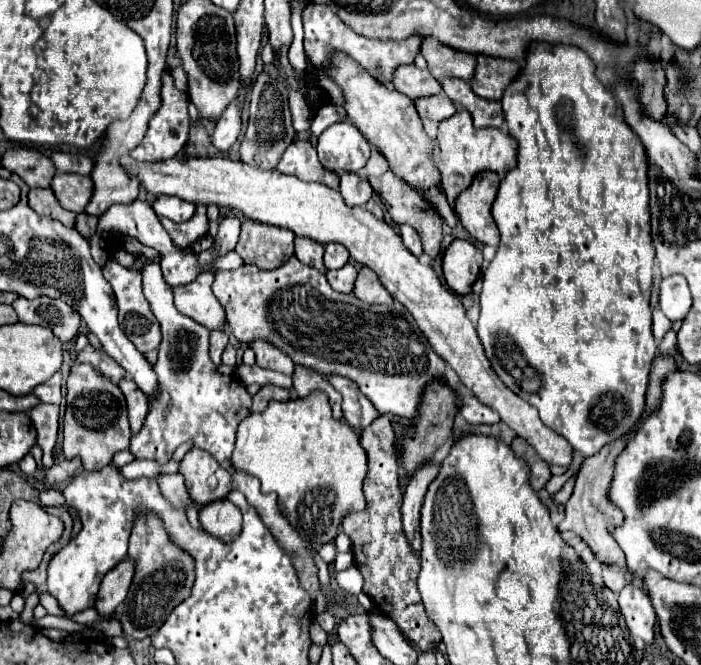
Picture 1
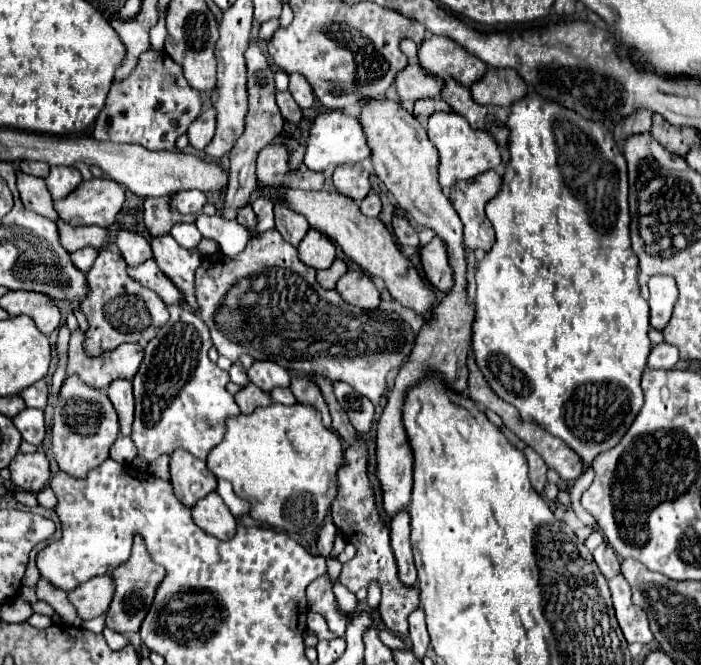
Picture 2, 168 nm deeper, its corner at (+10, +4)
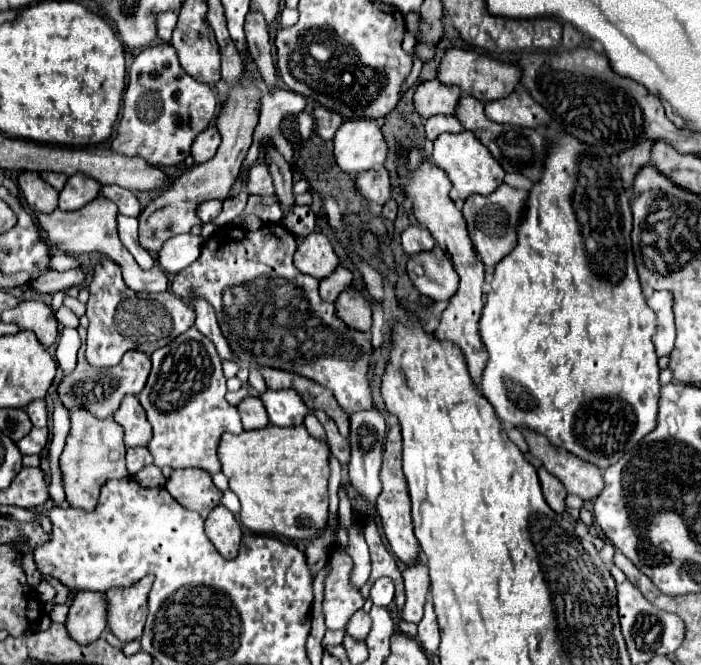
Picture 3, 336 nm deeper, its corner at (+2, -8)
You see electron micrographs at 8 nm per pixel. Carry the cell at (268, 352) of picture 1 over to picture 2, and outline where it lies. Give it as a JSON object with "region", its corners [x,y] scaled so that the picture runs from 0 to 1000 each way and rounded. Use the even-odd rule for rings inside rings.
{"region":[[[365,541],[354,556],[354,565],[359,577],[371,580],[377,589],[385,589],[391,580],[414,580],[414,559],[405,550],[391,547],[385,541]]]}

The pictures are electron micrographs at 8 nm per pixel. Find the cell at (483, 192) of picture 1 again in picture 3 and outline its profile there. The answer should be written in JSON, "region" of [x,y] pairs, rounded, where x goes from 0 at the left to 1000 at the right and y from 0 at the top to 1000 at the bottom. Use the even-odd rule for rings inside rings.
{"region":[[[716,277],[708,289],[702,289],[702,295],[670,295],[662,304],[659,322],[668,337],[668,352],[673,358],[679,382],[693,400],[710,397],[722,382],[728,382],[736,373],[736,343],[748,325],[750,301],[753,301],[750,286]]]}

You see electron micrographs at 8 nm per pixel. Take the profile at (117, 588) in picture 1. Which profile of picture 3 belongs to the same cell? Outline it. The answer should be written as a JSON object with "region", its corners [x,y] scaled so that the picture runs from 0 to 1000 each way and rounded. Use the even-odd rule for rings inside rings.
{"region":[[[111,890],[103,902],[94,950],[111,968],[134,965],[146,956],[151,944],[151,920],[148,920],[148,893],[140,890]]]}

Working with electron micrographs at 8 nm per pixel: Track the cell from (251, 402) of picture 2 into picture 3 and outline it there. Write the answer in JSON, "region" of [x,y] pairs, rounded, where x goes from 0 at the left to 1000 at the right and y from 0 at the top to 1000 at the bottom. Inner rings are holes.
{"region":[[[351,595],[340,611],[340,623],[345,629],[348,647],[368,647],[382,641],[382,626],[377,620],[377,608],[368,595]]]}

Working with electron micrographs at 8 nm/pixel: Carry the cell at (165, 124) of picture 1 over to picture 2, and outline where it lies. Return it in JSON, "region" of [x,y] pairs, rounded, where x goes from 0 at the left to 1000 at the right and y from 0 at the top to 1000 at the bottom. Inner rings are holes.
{"region":[[[211,75],[200,84],[200,99],[174,123],[157,132],[148,165],[137,177],[134,208],[165,217],[200,217],[211,226],[248,226],[248,214],[280,180],[288,162],[285,138],[274,135],[260,114],[260,102],[237,81]]]}

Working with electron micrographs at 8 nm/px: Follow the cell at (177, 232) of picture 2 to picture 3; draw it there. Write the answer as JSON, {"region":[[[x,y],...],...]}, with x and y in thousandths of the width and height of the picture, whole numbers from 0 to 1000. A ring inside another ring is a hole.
{"region":[[[274,352],[245,355],[225,376],[223,391],[237,412],[254,412],[285,385],[288,364],[291,364],[288,355],[274,355]]]}

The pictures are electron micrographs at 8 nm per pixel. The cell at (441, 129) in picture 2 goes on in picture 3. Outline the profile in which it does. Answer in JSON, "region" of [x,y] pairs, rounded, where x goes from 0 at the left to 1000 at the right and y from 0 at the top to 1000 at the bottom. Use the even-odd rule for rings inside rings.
{"region":[[[659,195],[656,202],[628,202],[619,214],[619,229],[616,229],[616,244],[636,259],[636,265],[645,274],[645,289],[642,298],[653,313],[659,313],[662,301],[673,292],[688,292],[696,295],[705,289],[716,271],[719,271],[719,256],[713,247],[702,238],[696,223],[668,195]]]}

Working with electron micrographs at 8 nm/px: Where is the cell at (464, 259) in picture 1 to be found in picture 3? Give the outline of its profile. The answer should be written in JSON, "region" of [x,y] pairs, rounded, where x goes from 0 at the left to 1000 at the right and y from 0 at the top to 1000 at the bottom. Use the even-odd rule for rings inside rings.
{"region":[[[628,370],[585,385],[582,415],[591,430],[616,451],[642,451],[653,433],[653,412]]]}

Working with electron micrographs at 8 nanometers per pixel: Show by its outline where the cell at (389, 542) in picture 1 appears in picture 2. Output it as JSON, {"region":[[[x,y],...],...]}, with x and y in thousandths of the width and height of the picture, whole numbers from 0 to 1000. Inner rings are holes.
{"region":[[[451,568],[451,577],[456,580],[468,611],[471,611],[471,623],[474,623],[474,647],[491,659],[494,665],[499,665],[496,677],[491,680],[494,689],[494,701],[485,707],[482,713],[482,731],[485,740],[471,764],[474,773],[474,785],[479,788],[479,794],[488,800],[491,812],[508,821],[508,836],[494,845],[488,851],[488,863],[485,863],[485,875],[499,887],[499,890],[511,890],[514,884],[525,884],[528,875],[539,875],[542,887],[545,887],[545,902],[539,911],[539,923],[545,929],[545,935],[551,938],[551,944],[556,944],[562,953],[568,956],[579,956],[582,953],[582,926],[596,914],[596,884],[593,881],[576,881],[568,869],[568,848],[562,839],[562,830],[556,824],[556,791],[553,785],[542,776],[542,767],[536,761],[536,749],[534,749],[534,737],[528,731],[528,719],[525,719],[525,671],[519,665],[519,659],[508,650],[508,644],[499,638],[496,626],[488,620],[476,589],[474,589],[474,577],[462,568]]]}

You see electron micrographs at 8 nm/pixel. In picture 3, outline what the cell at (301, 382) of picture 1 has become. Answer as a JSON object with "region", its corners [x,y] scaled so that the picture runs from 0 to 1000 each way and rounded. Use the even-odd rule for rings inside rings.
{"region":[[[451,617],[448,623],[451,623],[451,629],[456,632],[456,638],[459,638],[459,641],[462,641],[462,647],[465,647],[465,656],[468,656],[468,668],[471,668],[474,683],[485,692],[485,698],[488,698],[488,701],[494,701],[494,698],[499,695],[499,665],[496,665],[494,659],[488,659],[488,656],[485,656],[485,650],[482,650],[479,638],[465,626],[465,620]]]}

